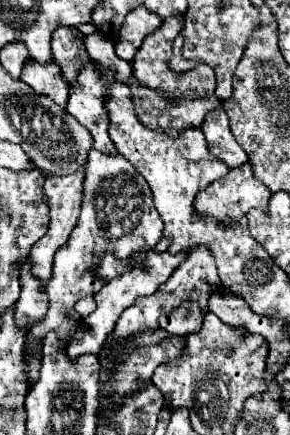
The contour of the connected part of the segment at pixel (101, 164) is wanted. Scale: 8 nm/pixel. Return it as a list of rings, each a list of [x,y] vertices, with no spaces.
[[[92,149],[86,163],[84,203],[80,207],[80,219],[68,243],[54,255],[52,279],[48,281],[48,287],[44,287],[50,299],[50,307],[46,317],[28,333],[28,341],[24,347],[26,353],[48,331],[56,331],[62,341],[68,341],[68,337],[76,331],[76,327],[80,325],[80,315],[74,311],[74,303],[82,297],[98,293],[104,285],[104,279],[96,279],[96,275],[92,275],[92,267],[100,263],[100,255],[104,255],[104,251],[116,255],[116,259],[126,259],[134,251],[156,247],[160,237],[162,219],[154,207],[152,191],[146,179],[122,155],[112,157]]]

